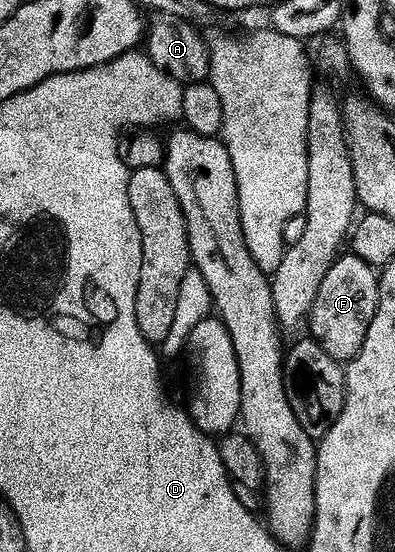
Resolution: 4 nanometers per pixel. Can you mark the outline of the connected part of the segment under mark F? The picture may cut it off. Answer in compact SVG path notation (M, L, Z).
M353 252L341 253L333 259L326 276L322 276L322 284L318 284L318 296L314 296L312 311L306 319L306 326L312 329L309 330L311 337L340 363L351 362L358 348L362 348L362 340L366 340L366 328L370 328L370 320L374 320L379 299L377 267Z

